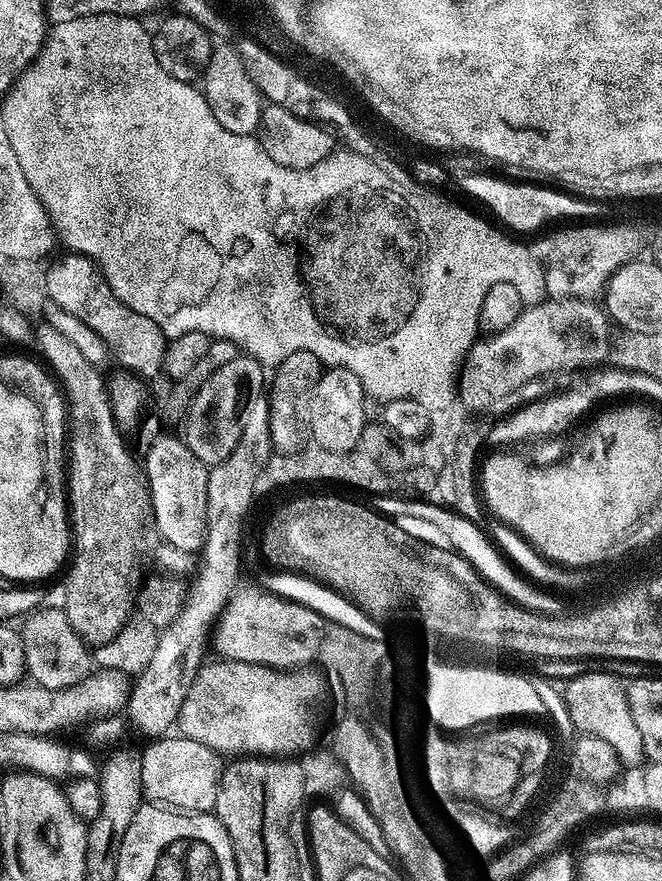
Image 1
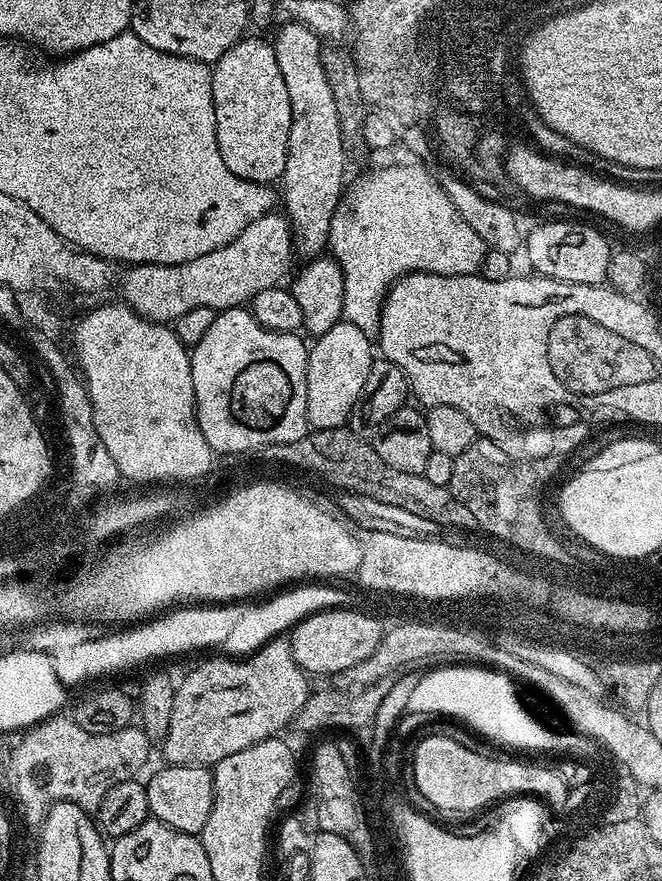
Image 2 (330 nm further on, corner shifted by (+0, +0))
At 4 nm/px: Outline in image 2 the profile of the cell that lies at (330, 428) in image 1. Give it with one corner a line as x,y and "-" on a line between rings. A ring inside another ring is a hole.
341,322
311,341
306,366
306,414
313,429
342,428
353,419
374,359
374,344
368,340
369,333

